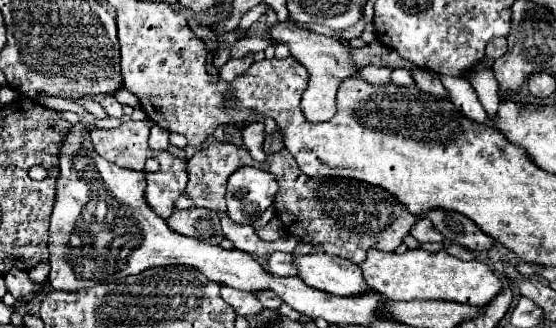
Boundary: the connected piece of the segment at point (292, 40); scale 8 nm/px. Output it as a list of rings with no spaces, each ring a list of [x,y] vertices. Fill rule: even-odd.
[[[283,21],[277,23],[273,27],[267,29],[267,37],[273,37],[275,43],[283,43],[289,47],[291,55],[307,67],[311,81],[309,87],[303,93],[303,101],[301,101],[301,109],[307,121],[313,123],[321,123],[321,121],[329,121],[335,113],[335,93],[337,93],[337,85],[339,81],[347,79],[347,77],[355,77],[357,73],[357,65],[349,59],[349,47],[341,41],[337,41],[335,37],[325,37],[307,29],[299,29],[295,27],[291,21]]]

